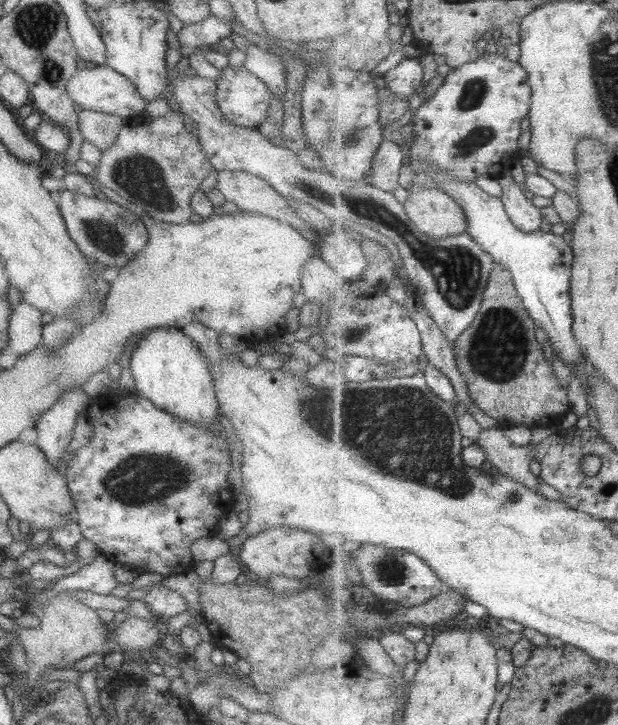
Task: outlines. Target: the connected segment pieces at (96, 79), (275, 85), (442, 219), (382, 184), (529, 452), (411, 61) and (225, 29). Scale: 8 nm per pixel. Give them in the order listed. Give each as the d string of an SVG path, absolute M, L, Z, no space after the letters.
M96 64L94 68L78 68L76 74L70 76L70 80L66 84L66 91L79 110L90 109L110 113L123 119L143 114L148 104L130 79L106 64Z
M251 42L246 46L246 61L243 66L250 74L267 84L273 96L278 97L284 104L283 98L285 98L287 90L284 58L276 56L263 45Z
M442 188L410 192L406 208L412 221L432 238L447 239L468 231L469 214Z
M392 139L386 141L367 181L384 191L393 193L401 186L400 172L404 168L404 160L406 160L404 146L393 142Z
M496 424L494 428L484 429L477 442L486 451L487 460L492 461L493 466L500 472L522 481L524 485L540 493L542 477L530 472L530 462L534 462L536 458L536 451L530 444L514 444L500 424Z
M406 57L402 64L384 76L386 86L404 99L412 98L424 84L424 66L420 58Z
M211 14L200 22L184 25L177 34L180 42L179 50L184 57L190 56L200 46L218 44L222 38L228 38L230 33L230 25Z

